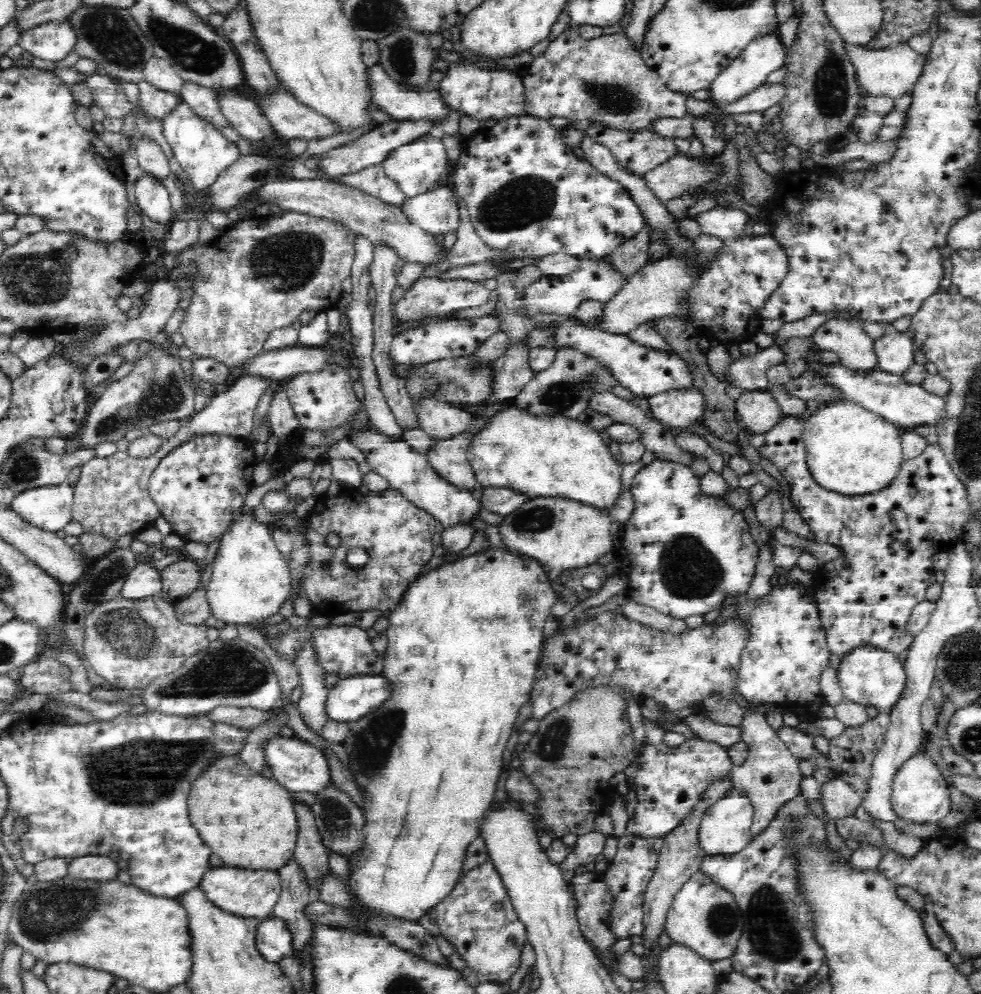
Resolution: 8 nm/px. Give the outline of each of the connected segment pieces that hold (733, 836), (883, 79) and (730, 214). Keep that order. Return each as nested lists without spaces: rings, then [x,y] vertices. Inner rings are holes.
[[[735,788],[728,792],[726,798],[722,798],[706,810],[699,826],[699,843],[706,856],[734,855],[742,852],[752,837],[750,834],[753,823],[752,803],[742,796]]]
[[[846,43],[846,51],[856,69],[856,80],[864,95],[900,98],[912,92],[924,66],[927,54],[920,54],[908,43],[892,43],[879,49],[864,49]]]
[[[716,206],[712,210],[700,212],[695,221],[700,226],[701,234],[729,241],[748,234],[750,220],[750,216],[742,210]]]

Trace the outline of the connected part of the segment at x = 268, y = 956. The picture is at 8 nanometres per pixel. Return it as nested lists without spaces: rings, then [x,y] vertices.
[[[270,916],[260,921],[256,928],[256,946],[268,962],[280,962],[284,957],[294,955],[292,933],[286,921]]]

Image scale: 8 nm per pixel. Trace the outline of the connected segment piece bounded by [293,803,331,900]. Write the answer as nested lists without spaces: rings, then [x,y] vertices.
[[[295,803],[298,815],[298,838],[293,861],[303,872],[312,899],[318,900],[321,894],[320,884],[330,874],[328,863],[329,850],[323,845],[320,833],[315,825],[311,806]]]

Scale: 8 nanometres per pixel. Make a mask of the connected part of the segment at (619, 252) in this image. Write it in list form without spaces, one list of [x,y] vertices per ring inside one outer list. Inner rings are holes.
[[[645,222],[638,234],[620,243],[620,246],[608,255],[612,263],[628,278],[636,274],[649,260],[650,234],[652,234],[652,225]]]

